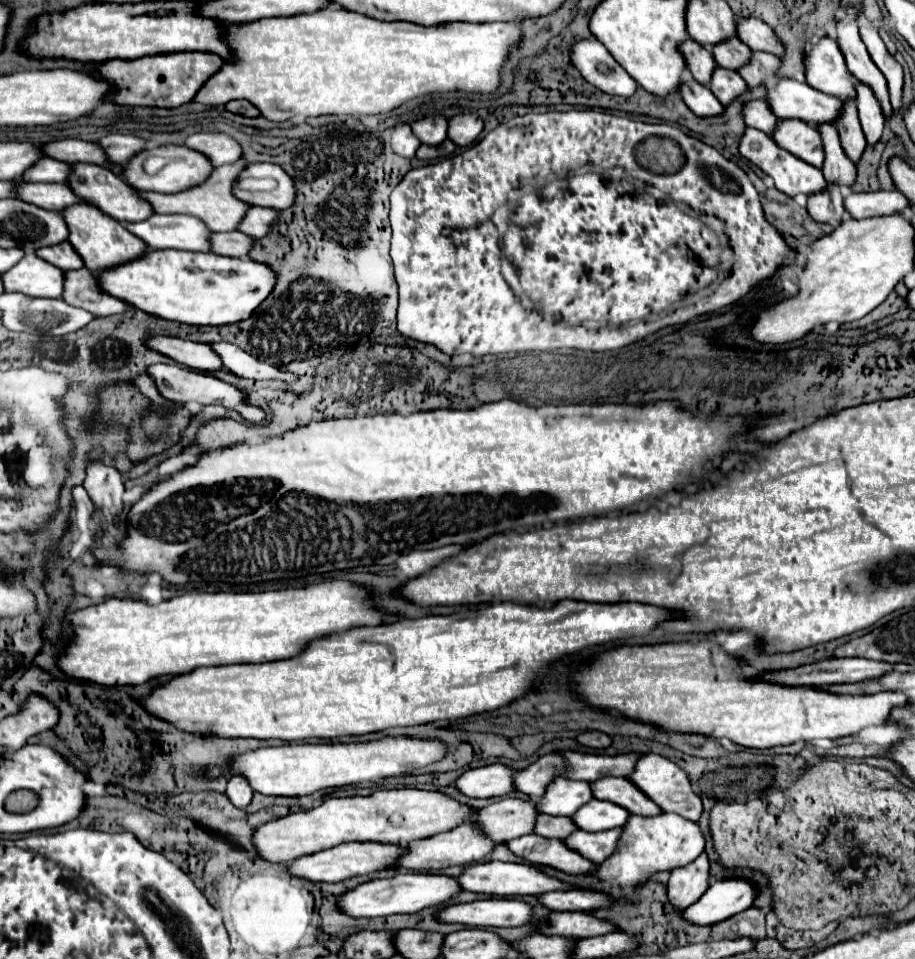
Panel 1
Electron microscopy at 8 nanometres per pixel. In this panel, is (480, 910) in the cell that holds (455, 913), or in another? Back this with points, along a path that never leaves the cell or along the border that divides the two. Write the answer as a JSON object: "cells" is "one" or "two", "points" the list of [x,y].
{"cells":"one","points":[[469,919]]}

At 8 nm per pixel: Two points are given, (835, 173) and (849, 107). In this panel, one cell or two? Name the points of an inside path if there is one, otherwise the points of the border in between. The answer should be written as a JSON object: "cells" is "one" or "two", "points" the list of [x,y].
{"cells":"two","points":[[835,125],[839,133],[840,143],[842,149],[844,150],[844,153],[848,156],[848,159],[852,161],[852,163],[856,164]]}

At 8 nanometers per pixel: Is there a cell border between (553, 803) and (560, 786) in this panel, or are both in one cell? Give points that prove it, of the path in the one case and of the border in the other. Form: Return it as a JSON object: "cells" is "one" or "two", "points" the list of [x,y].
{"cells":"one","points":[[553,798]]}

